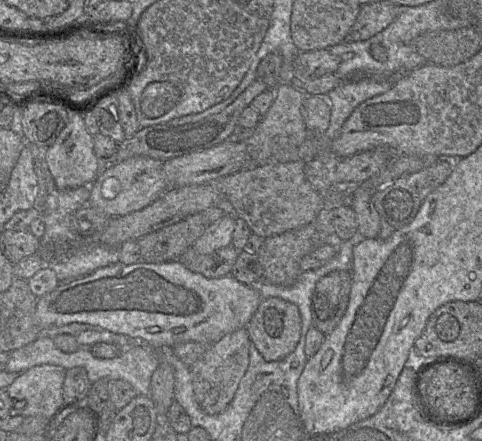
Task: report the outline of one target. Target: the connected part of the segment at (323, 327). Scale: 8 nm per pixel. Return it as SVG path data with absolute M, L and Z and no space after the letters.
M336 270L322 277L312 297L312 325L324 335L340 323L349 305L352 271Z

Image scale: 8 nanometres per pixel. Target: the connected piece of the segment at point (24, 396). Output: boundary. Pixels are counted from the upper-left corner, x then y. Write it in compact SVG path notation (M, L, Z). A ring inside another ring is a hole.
M43 364L36 365L20 373L20 375L6 388L9 396L14 400L14 410L23 417L49 416L63 401L62 387L66 370L62 367Z

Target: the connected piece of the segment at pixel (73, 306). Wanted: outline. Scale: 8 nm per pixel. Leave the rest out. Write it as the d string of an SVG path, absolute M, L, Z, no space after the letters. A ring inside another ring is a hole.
M179 261L133 265L117 262L72 282L60 283L52 292L38 298L35 316L40 334L41 329L84 323L124 335L128 339L141 340L149 346L173 347L186 342L213 344L236 330L246 328L262 300L256 286L243 284L233 275L206 278L190 271Z

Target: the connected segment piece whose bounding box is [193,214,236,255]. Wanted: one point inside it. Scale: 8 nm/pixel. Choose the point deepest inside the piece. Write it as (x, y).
(218, 234)

